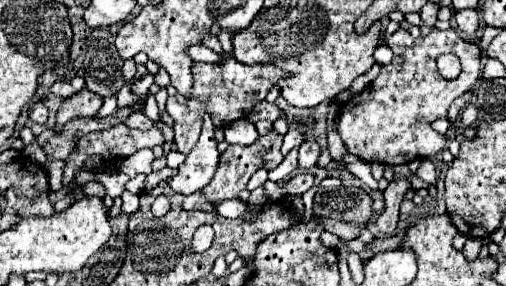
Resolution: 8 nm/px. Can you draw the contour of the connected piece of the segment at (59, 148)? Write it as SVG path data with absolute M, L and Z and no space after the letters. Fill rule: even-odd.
M138 107L118 109L114 115L110 115L106 119L76 119L74 123L66 123L66 127L60 135L56 135L54 129L44 129L36 141L40 143L44 153L50 155L50 159L66 159L70 155L72 147L76 147L76 139L80 139L84 133L108 129L108 127L114 127L118 123L124 123L126 117L136 109Z

